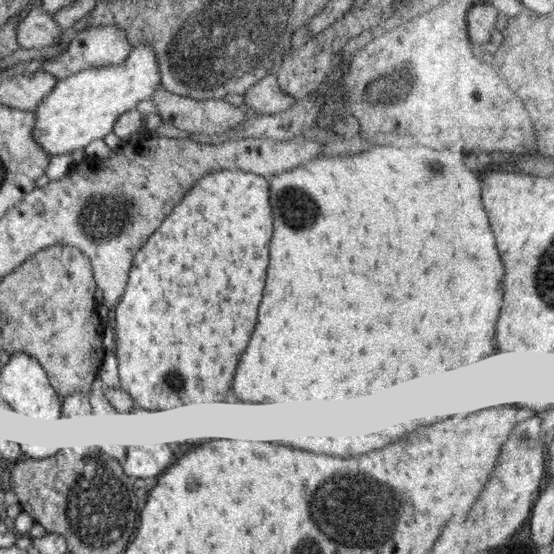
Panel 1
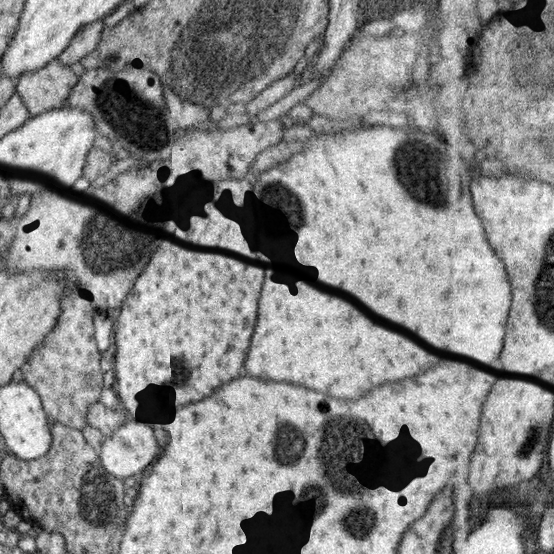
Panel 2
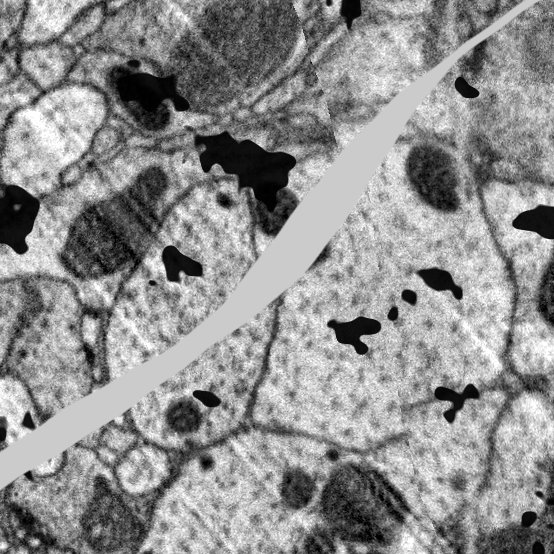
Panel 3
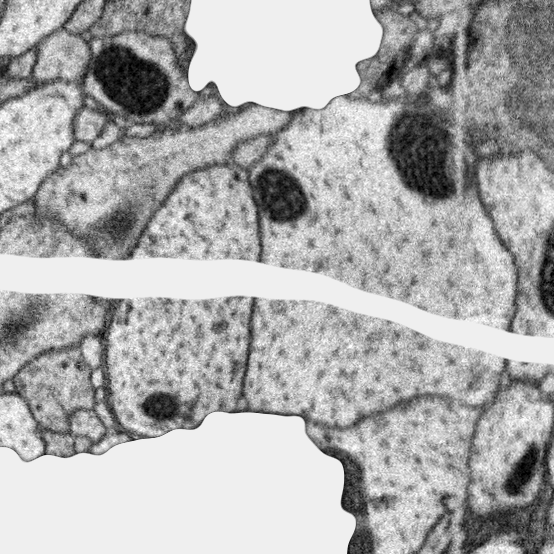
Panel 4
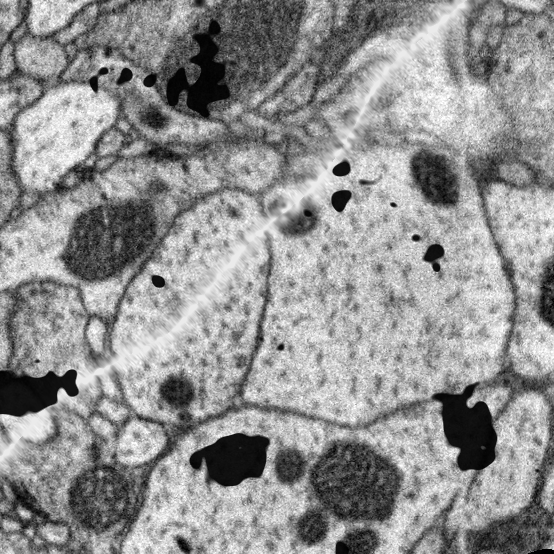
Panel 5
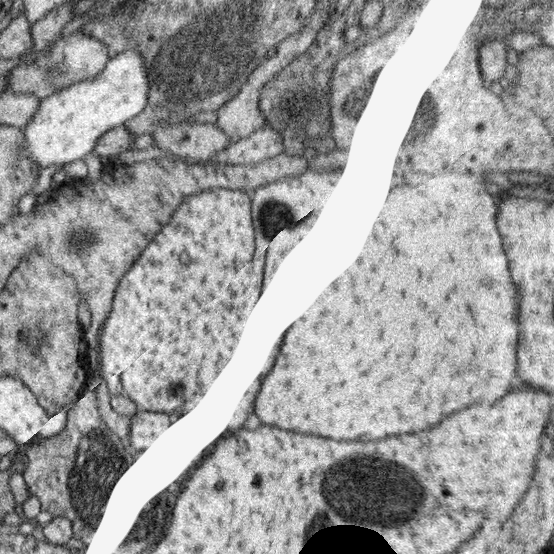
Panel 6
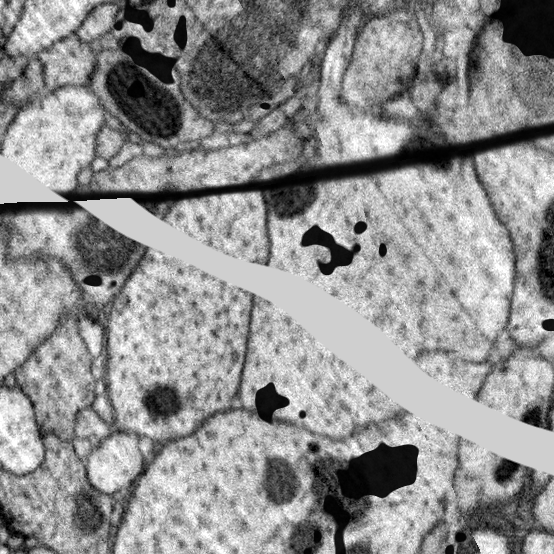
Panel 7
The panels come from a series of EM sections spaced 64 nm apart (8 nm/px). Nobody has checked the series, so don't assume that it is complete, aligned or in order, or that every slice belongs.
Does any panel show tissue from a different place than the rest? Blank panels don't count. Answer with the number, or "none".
none

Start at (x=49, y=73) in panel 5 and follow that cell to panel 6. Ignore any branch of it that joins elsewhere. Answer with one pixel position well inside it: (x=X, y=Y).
(x=16, y=39)

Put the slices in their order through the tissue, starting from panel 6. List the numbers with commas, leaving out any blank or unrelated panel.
6, 1, 5, 3, 2, 7, 4

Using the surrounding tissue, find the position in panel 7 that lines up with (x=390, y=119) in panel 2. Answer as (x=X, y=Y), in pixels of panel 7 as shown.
(x=401, y=119)

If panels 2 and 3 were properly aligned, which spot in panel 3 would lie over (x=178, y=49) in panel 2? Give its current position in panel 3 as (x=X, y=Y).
(x=180, y=55)

